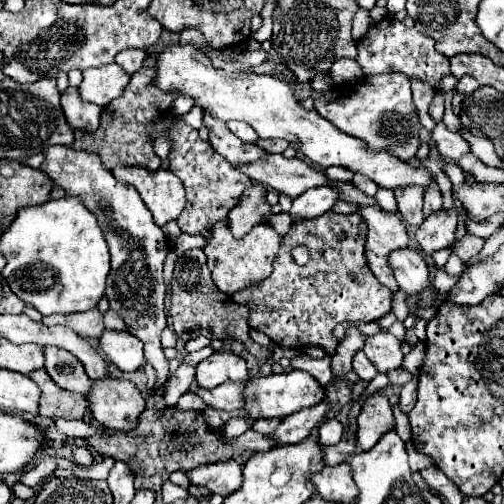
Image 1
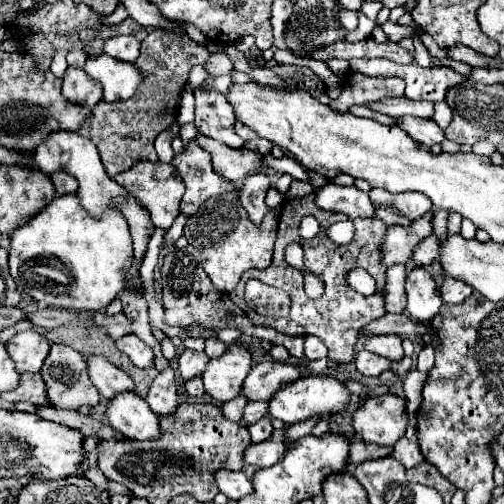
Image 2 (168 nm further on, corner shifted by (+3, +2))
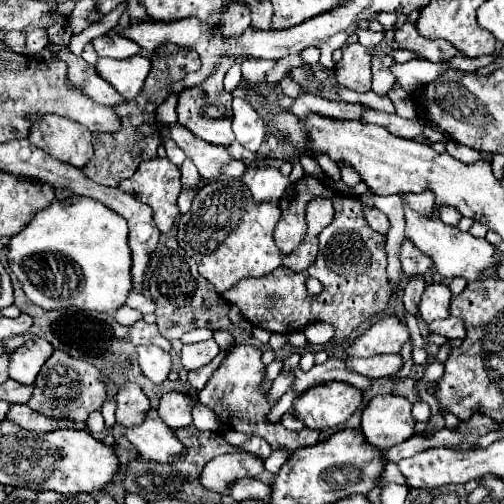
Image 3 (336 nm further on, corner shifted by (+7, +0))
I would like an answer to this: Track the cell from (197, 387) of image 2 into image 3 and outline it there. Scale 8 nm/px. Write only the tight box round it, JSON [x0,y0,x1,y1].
[188,351,226,393]

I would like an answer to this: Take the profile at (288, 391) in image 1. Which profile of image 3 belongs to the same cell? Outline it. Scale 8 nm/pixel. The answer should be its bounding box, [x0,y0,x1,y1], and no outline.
[292,383,362,429]

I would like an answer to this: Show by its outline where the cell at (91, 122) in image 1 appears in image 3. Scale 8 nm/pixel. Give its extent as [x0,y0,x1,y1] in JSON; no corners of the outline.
[58,47,124,105]

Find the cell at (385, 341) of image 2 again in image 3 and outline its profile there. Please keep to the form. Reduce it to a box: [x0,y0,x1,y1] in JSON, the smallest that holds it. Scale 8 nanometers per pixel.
[348,317,410,357]

